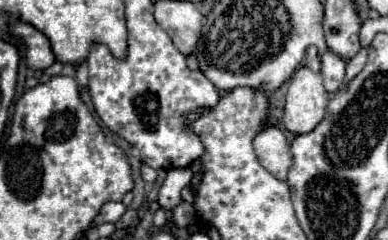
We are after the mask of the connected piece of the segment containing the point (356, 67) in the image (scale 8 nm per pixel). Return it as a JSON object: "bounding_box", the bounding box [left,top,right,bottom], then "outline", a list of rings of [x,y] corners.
{"bounding_box":[345,47,369,81],"outline":[[[361,47],[359,49],[359,53],[353,57],[353,59],[349,59],[347,61],[347,75],[345,75],[345,79],[349,81],[349,79],[353,79],[363,67],[365,67],[365,63],[367,63],[367,57],[369,57],[369,47]]]}

